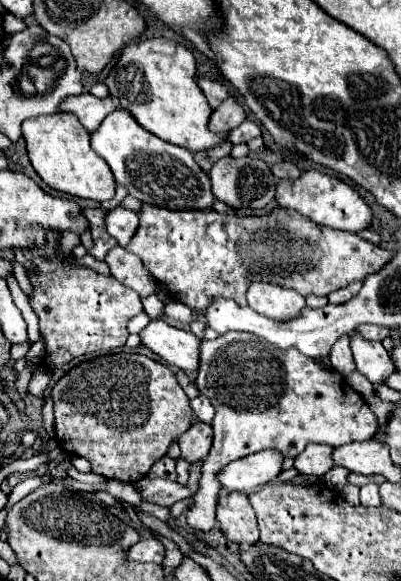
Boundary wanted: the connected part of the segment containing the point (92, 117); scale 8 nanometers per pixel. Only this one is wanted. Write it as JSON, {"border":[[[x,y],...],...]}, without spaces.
{"border":[[[81,93],[81,95],[73,95],[73,97],[67,97],[63,103],[61,103],[61,111],[69,111],[69,113],[75,113],[79,117],[79,121],[83,123],[83,127],[87,131],[95,131],[101,121],[113,113],[117,107],[113,103],[111,97],[105,97],[105,99],[99,99],[91,93]]]}

